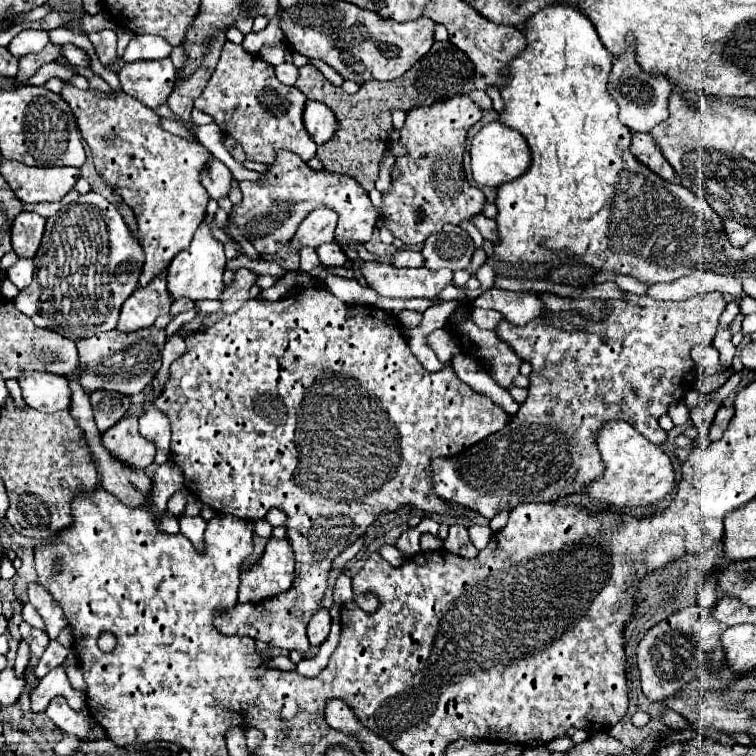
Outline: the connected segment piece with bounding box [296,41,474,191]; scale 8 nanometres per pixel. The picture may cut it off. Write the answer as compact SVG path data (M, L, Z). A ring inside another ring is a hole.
M442 41L434 43L432 49L426 53L426 57L416 61L416 65L408 69L402 77L384 83L368 81L360 87L356 95L348 95L342 87L334 87L314 65L306 65L300 69L296 87L308 99L322 101L324 105L328 105L338 119L338 129L332 135L332 139L318 147L318 157L324 163L324 169L330 173L350 175L366 191L370 191L378 177L382 153L386 151L384 145L388 141L388 133L392 127L390 113L394 109L410 111L416 105L432 105L434 101L448 99L450 95L468 89L472 81L474 81L474 65L470 63L470 59L450 41Z

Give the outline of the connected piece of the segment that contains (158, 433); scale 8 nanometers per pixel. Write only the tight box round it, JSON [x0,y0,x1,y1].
[140,403,170,463]

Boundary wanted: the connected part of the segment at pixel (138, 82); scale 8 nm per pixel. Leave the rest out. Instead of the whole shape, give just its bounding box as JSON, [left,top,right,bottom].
[118,57,174,109]

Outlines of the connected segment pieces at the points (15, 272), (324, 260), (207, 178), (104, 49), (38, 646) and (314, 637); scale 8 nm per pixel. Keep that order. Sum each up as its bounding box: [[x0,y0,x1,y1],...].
[[6,259,34,291],[318,243,342,267],[200,157,232,199],[88,31,118,65],[20,623,50,669],[308,609,330,645]]

